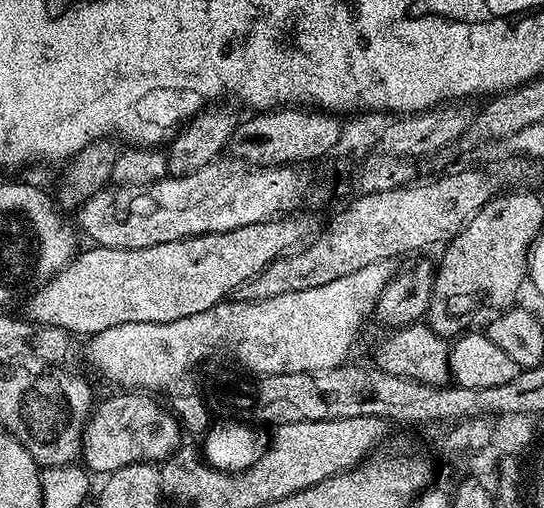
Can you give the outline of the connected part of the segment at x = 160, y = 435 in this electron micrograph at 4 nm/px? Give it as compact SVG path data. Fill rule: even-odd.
M116 391L113 397L93 408L82 429L82 464L85 469L96 475L107 475L134 463L163 463L180 448L182 444L182 426L171 412L151 401L151 396L140 391Z

